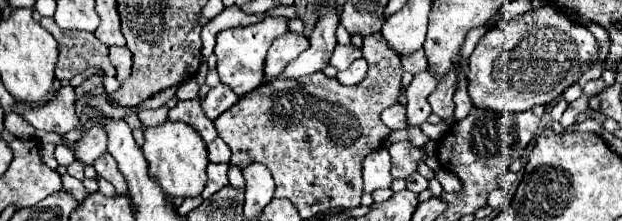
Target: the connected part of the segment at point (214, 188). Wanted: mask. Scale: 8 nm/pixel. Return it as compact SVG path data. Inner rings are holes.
M209 163L209 167L207 167L207 177L209 177L209 181L207 181L207 187L205 187L205 191L203 191L201 197L203 197L203 199L209 199L213 193L217 193L219 189L227 187L227 183L229 183L227 173L229 173L229 165L225 165L225 163L221 163L221 165Z

